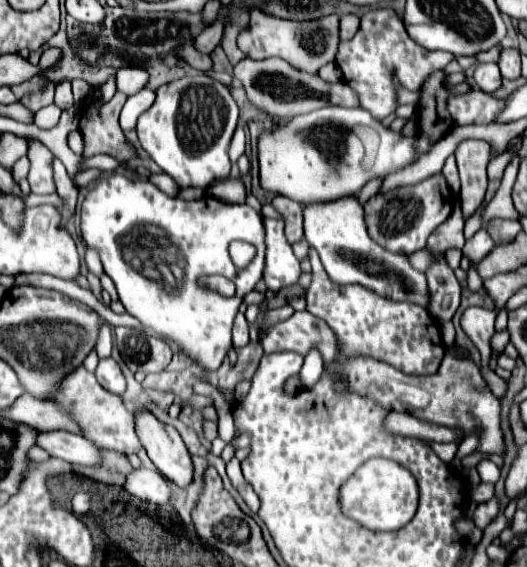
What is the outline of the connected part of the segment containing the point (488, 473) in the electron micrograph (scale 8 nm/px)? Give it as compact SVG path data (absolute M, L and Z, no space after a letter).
M480 460L478 462L478 474L480 474L482 482L496 484L500 478L500 468L492 460Z

